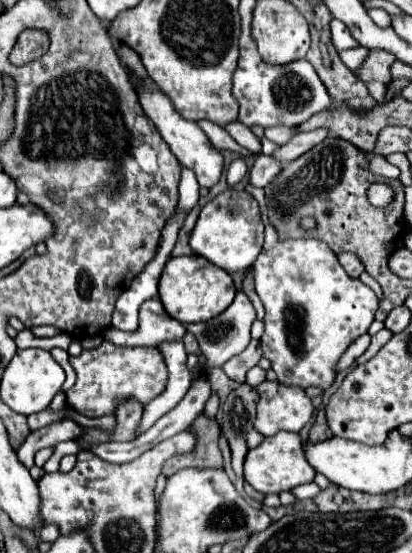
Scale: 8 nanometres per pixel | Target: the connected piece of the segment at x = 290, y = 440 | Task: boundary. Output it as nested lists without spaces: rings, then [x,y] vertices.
[[[280,431],[274,437],[266,437],[258,447],[250,449],[244,461],[244,479],[260,493],[270,495],[270,493],[282,493],[282,491],[290,491],[296,485],[302,483],[310,483],[314,479],[316,471],[314,467],[308,463],[304,449],[302,449],[302,441],[298,433],[290,433],[290,431]]]

